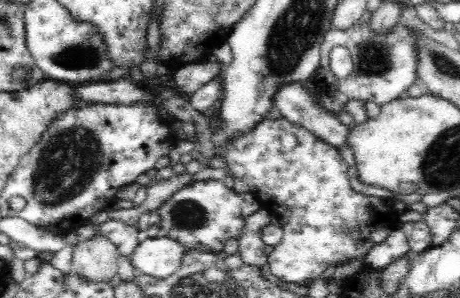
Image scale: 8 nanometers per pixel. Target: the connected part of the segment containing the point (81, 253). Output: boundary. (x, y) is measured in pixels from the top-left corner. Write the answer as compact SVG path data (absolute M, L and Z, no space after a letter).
M93 235L74 247L70 270L93 282L106 282L117 274L118 250L105 235Z

